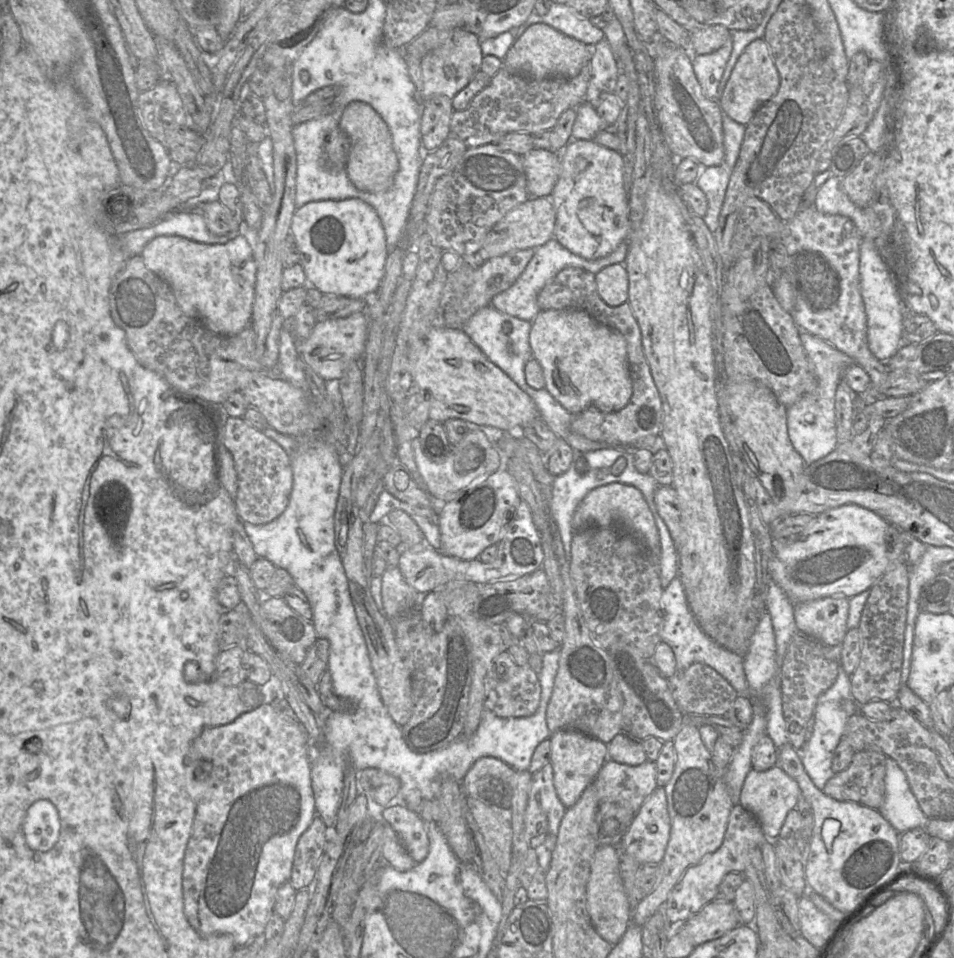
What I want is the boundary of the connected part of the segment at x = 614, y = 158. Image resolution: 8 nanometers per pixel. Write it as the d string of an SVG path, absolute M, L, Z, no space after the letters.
M571 139L559 153L561 172L549 197L556 213L554 239L584 259L605 257L630 235L622 155L593 140L575 139Z

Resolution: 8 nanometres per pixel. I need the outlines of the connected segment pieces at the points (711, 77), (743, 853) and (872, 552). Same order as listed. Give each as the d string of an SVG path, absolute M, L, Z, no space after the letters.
M729 38L718 50L691 57L692 67L702 92L709 99L714 99L716 96L731 51L732 38Z
M735 804L730 812L722 845L698 864L689 867L678 883L669 892L662 911L667 921L685 921L698 913L707 903L713 901L724 876L729 872L744 872L747 856L751 849L761 848L768 839L758 820L740 804Z
M845 504L815 515L802 531L792 537L772 539L772 554L767 564L767 574L775 583L778 584L779 587L783 589L793 604L817 600L829 596L844 596L846 598L851 598L866 589L870 590L870 588L885 573L892 562L902 560L906 562L906 548L912 538L914 537L912 537L909 533L891 524L876 513L855 504Z

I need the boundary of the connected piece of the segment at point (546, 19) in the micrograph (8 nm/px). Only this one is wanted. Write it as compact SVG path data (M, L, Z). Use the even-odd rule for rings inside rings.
M554 2L545 15L539 15L533 10L523 24L509 31L516 40L528 27L537 23L547 24L586 45L595 46L604 38L603 30L594 26L589 18L582 16L567 4Z

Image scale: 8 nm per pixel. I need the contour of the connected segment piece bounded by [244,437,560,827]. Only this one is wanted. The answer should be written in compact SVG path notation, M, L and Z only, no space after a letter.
M306 437L296 439L299 443L290 456L293 483L287 507L273 521L262 525L244 523L244 529L252 542L257 556L269 560L278 568L287 570L293 577L295 585L308 598L313 613L312 623L317 633L317 639L325 638L329 641L327 669L332 677L332 692L338 697L350 699L355 703L354 712L328 712L323 720L322 744L318 744L318 747L310 745L311 783L316 814L321 817L327 827L335 824L342 800L344 772L348 764L352 765L356 771L372 767L397 777L400 781L398 796L401 796L404 806L419 816L420 805L423 801L439 799L444 779L454 779L461 782L472 764L481 757L498 758L516 771L528 770L536 747L543 740L549 739L552 734L546 723L546 710L558 670L560 647L542 654L543 666L538 675L541 685L540 704L533 715L529 717L502 718L491 711L484 710L480 724L472 736L468 738L460 737L438 750L426 753L412 751L403 738L402 728L392 719L380 697L366 642L351 600L348 581L334 542L334 512L344 466L340 463L338 452L334 446L324 438Z

